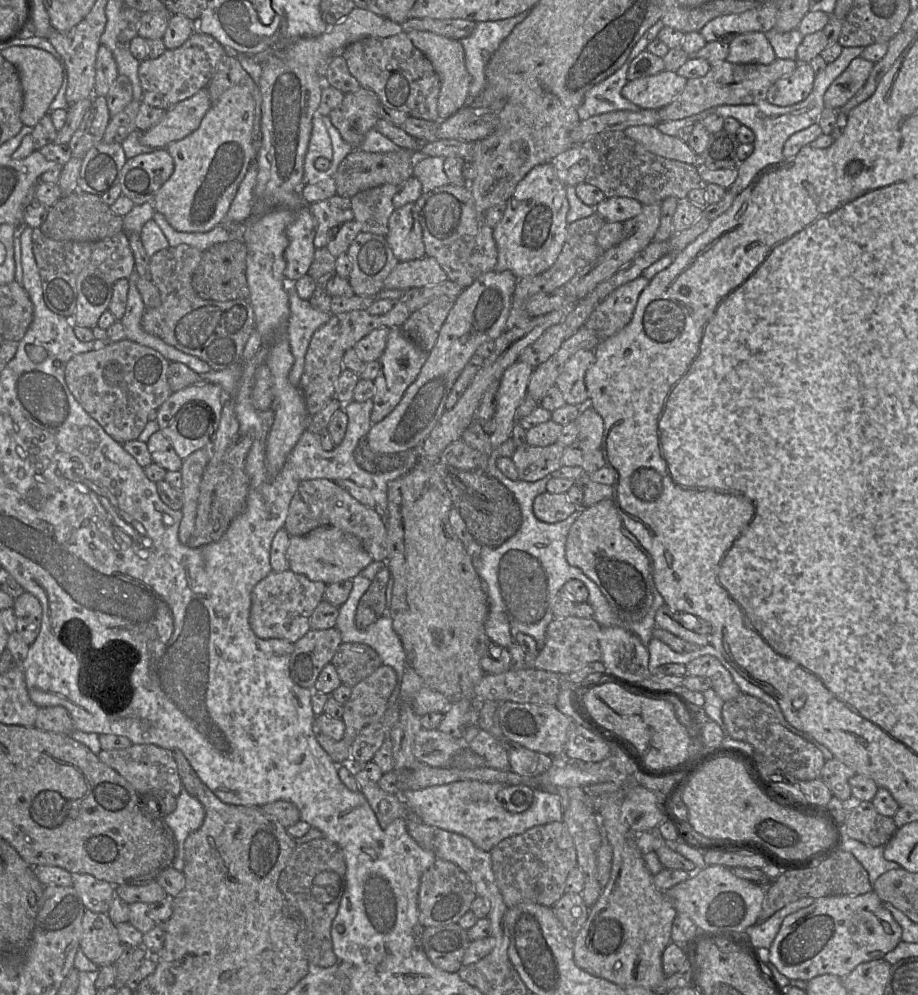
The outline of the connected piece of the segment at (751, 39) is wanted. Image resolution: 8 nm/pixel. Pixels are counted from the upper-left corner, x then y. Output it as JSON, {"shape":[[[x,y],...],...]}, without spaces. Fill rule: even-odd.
{"shape":[[[763,32],[738,35],[728,46],[726,61],[730,63],[768,65],[776,59],[774,50]]]}

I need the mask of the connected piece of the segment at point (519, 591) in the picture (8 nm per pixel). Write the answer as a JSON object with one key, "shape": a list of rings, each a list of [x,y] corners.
{"shape":[[[494,449],[488,459],[487,473],[500,481],[515,496],[521,510],[522,523],[518,532],[508,539],[498,548],[491,548],[481,545],[480,555],[472,558],[474,566],[481,578],[489,598],[489,606],[496,608],[510,624],[513,632],[521,632],[534,638],[540,650],[546,639],[546,632],[549,624],[555,619],[553,614],[553,604],[555,598],[563,586],[569,580],[579,580],[584,583],[588,592],[588,603],[593,608],[593,619],[600,627],[619,627],[635,634],[641,642],[647,646],[649,652],[649,669],[652,670],[666,663],[678,663],[686,665],[690,661],[702,655],[711,655],[719,660],[724,668],[731,674],[734,682],[739,686],[742,693],[754,696],[769,705],[775,712],[779,722],[790,732],[794,733],[812,743],[821,751],[825,760],[834,758],[833,754],[824,745],[819,743],[811,735],[793,727],[784,717],[777,701],[765,693],[762,689],[752,684],[742,677],[724,658],[724,656],[712,645],[697,648],[688,653],[677,653],[668,647],[664,642],[653,637],[653,629],[656,627],[656,611],[664,604],[664,599],[658,592],[653,578],[648,574],[648,581],[653,595],[653,603],[646,616],[637,622],[627,622],[619,617],[610,609],[605,597],[598,586],[588,578],[581,569],[571,566],[566,560],[565,546],[571,526],[581,513],[578,509],[564,521],[548,524],[537,519],[533,512],[533,502],[535,498],[547,492],[546,485],[551,477],[546,477],[536,482],[522,480],[512,481],[506,477],[497,467],[498,449]]]}

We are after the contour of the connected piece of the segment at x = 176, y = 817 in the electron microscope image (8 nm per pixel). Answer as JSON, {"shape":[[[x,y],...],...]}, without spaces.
{"shape":[[[184,788],[177,796],[175,810],[164,817],[173,832],[176,841],[176,857],[172,867],[178,871],[184,869],[184,843],[186,838],[203,824],[205,810],[203,805]]]}

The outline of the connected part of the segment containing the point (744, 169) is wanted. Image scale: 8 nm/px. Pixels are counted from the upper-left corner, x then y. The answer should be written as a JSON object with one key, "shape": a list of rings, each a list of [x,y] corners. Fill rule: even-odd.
{"shape":[[[844,47],[840,56],[835,61],[827,64],[824,71],[815,77],[813,88],[809,96],[797,104],[779,107],[770,104],[767,100],[764,100],[752,105],[722,105],[679,120],[662,121],[657,125],[657,128],[666,135],[677,136],[678,131],[686,125],[702,121],[702,119],[709,114],[717,114],[723,118],[735,118],[742,125],[751,129],[755,134],[755,140],[753,142],[754,151],[751,156],[738,166],[737,178],[729,189],[727,189],[727,191],[733,194],[739,194],[751,183],[760,170],[768,165],[776,164],[785,160],[783,147],[790,136],[798,131],[808,128],[814,123],[817,123],[819,115],[825,108],[824,94],[832,82],[848,67],[850,62],[861,56],[863,49],[864,47]]]}

